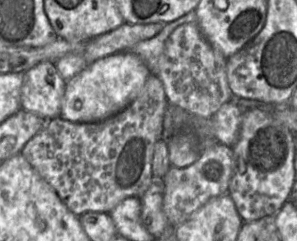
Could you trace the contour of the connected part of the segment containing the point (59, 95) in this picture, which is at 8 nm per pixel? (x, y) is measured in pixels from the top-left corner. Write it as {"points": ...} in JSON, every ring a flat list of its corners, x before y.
{"points":[[43,61,24,72,21,109,45,119,59,117,66,87,55,63]]}

